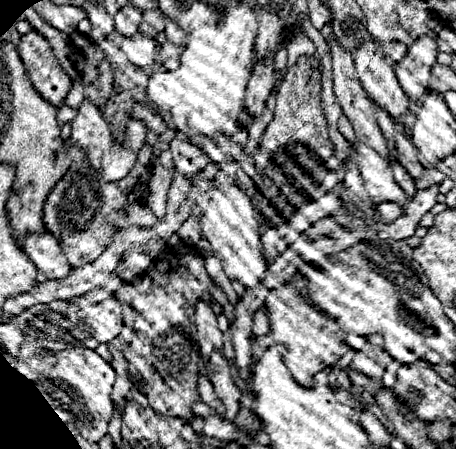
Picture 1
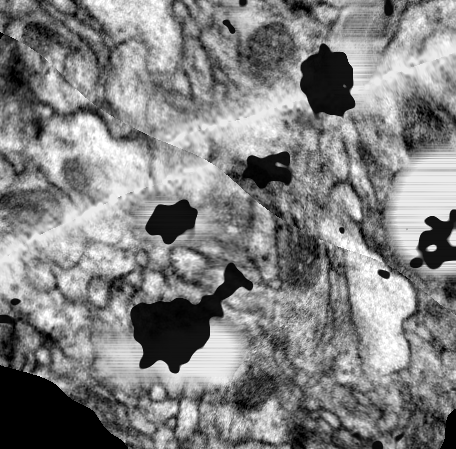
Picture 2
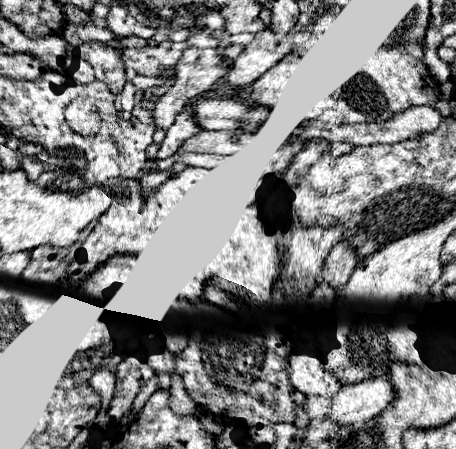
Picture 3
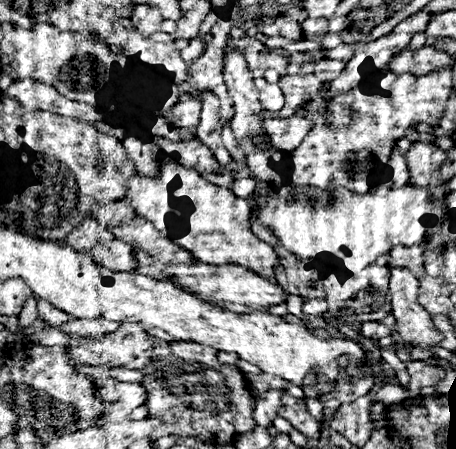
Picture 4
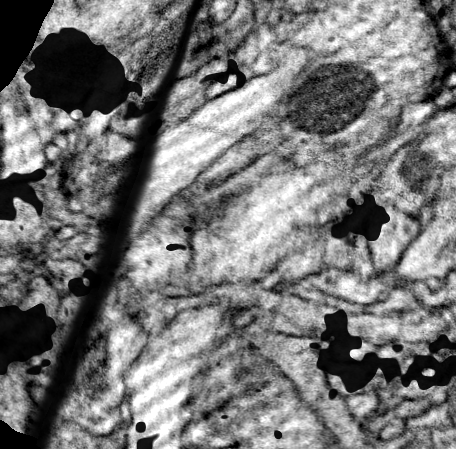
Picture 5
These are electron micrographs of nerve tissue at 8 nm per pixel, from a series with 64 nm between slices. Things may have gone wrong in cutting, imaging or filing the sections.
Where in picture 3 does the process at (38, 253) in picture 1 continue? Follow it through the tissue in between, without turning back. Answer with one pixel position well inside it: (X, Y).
(363, 402)

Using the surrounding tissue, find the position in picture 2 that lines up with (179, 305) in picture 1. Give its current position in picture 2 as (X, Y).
(275, 83)

